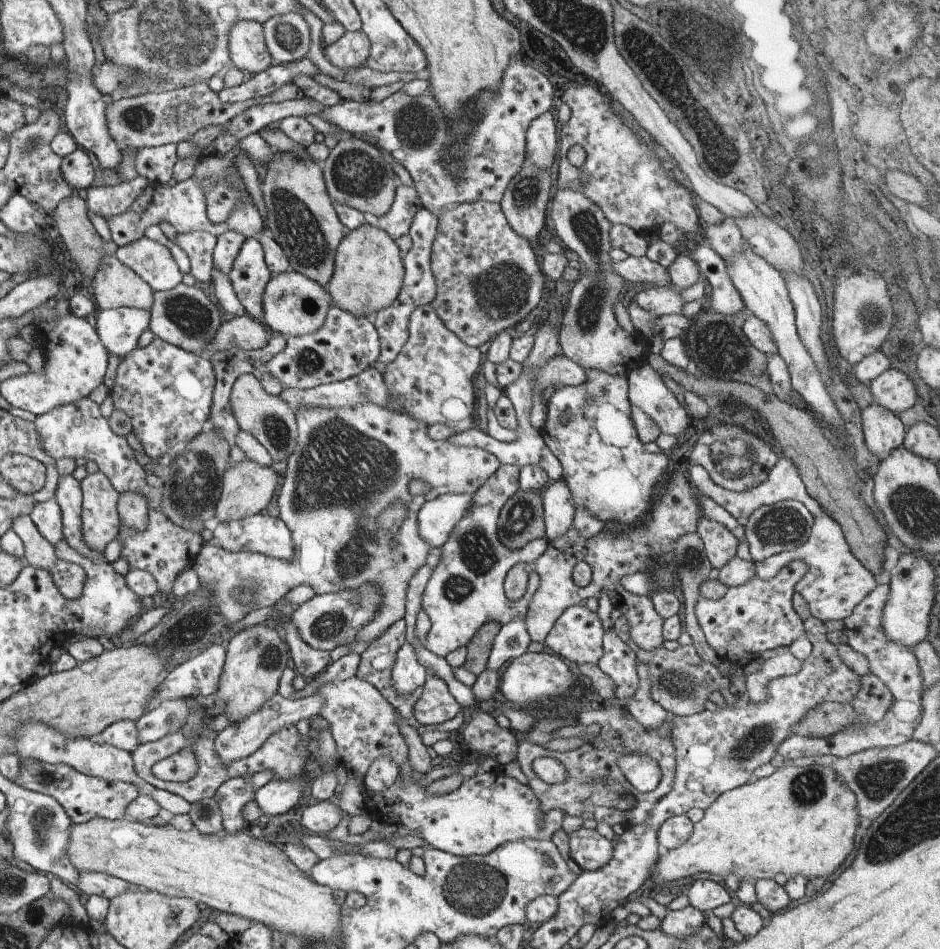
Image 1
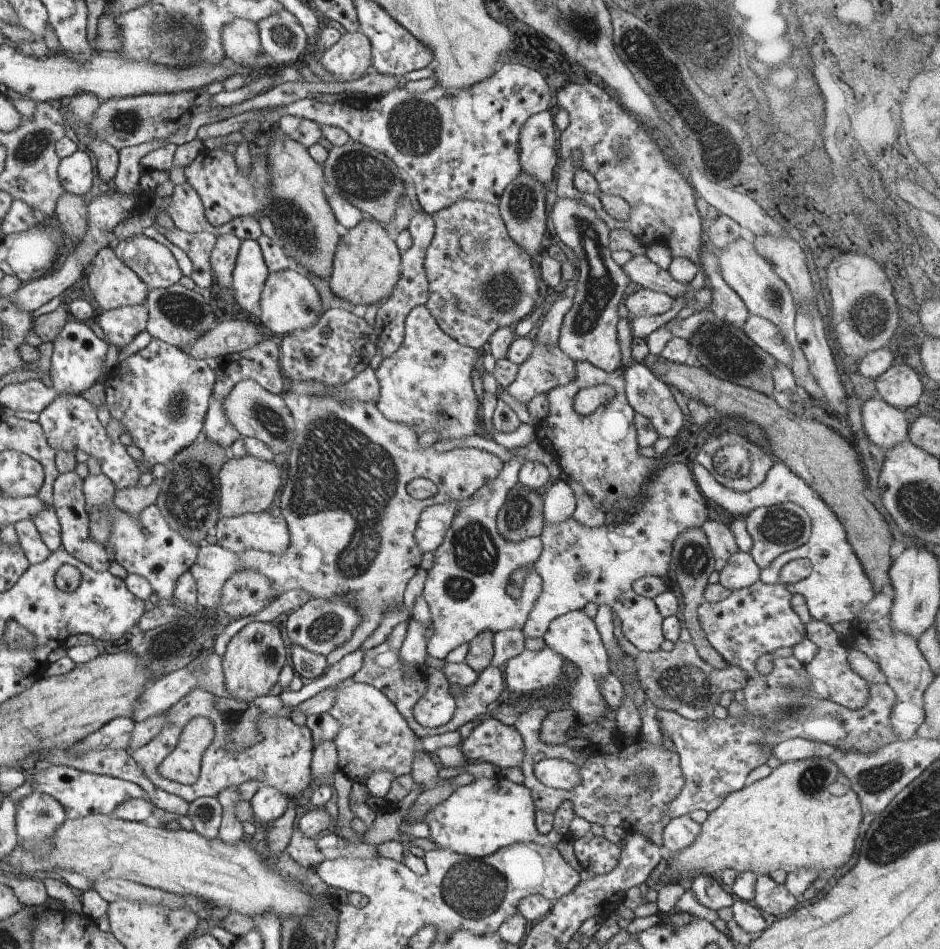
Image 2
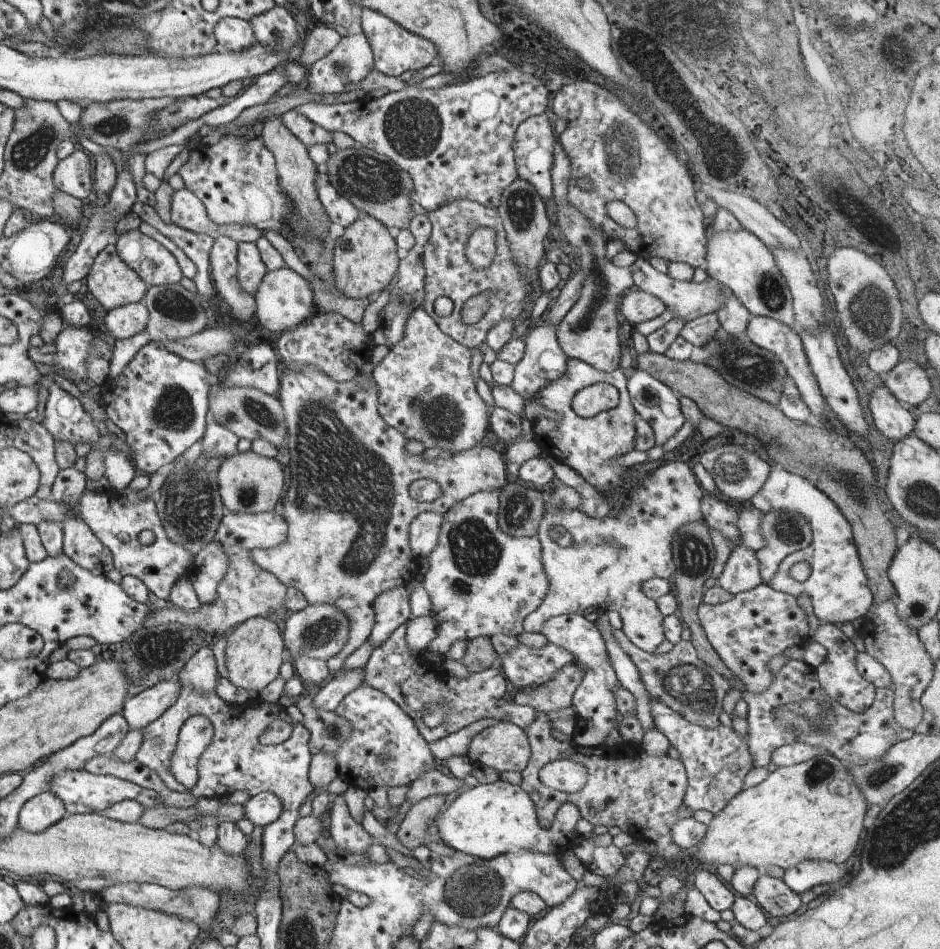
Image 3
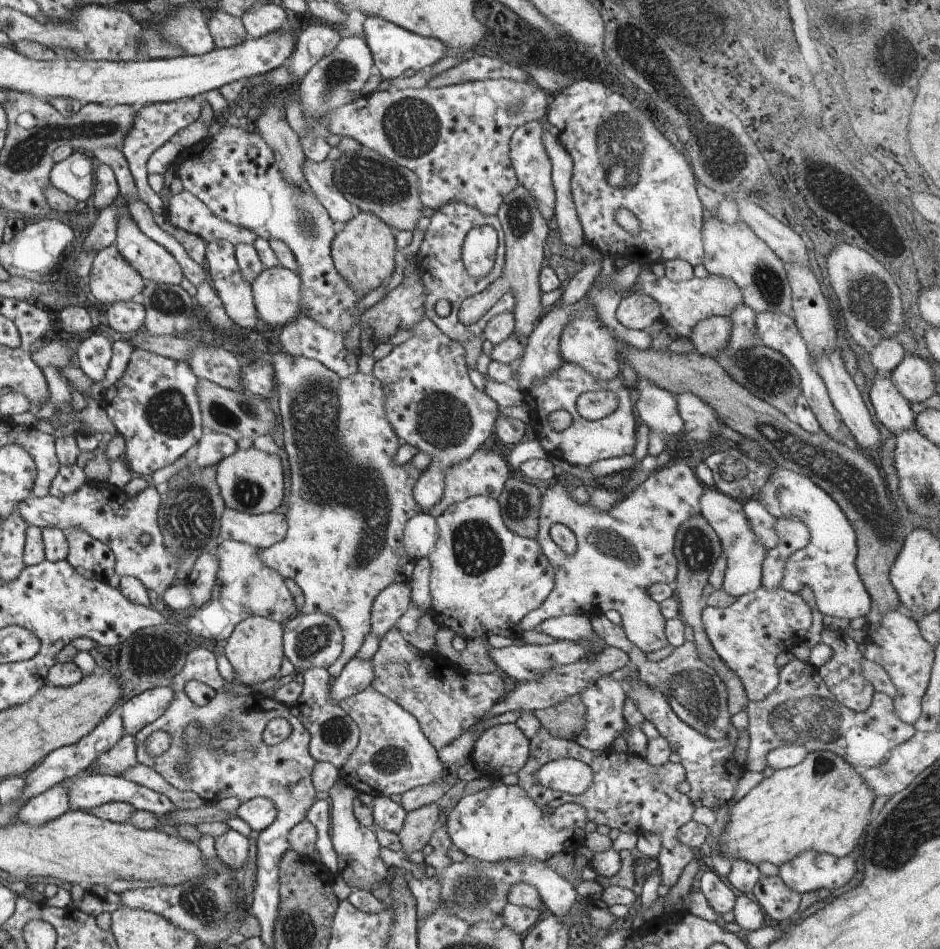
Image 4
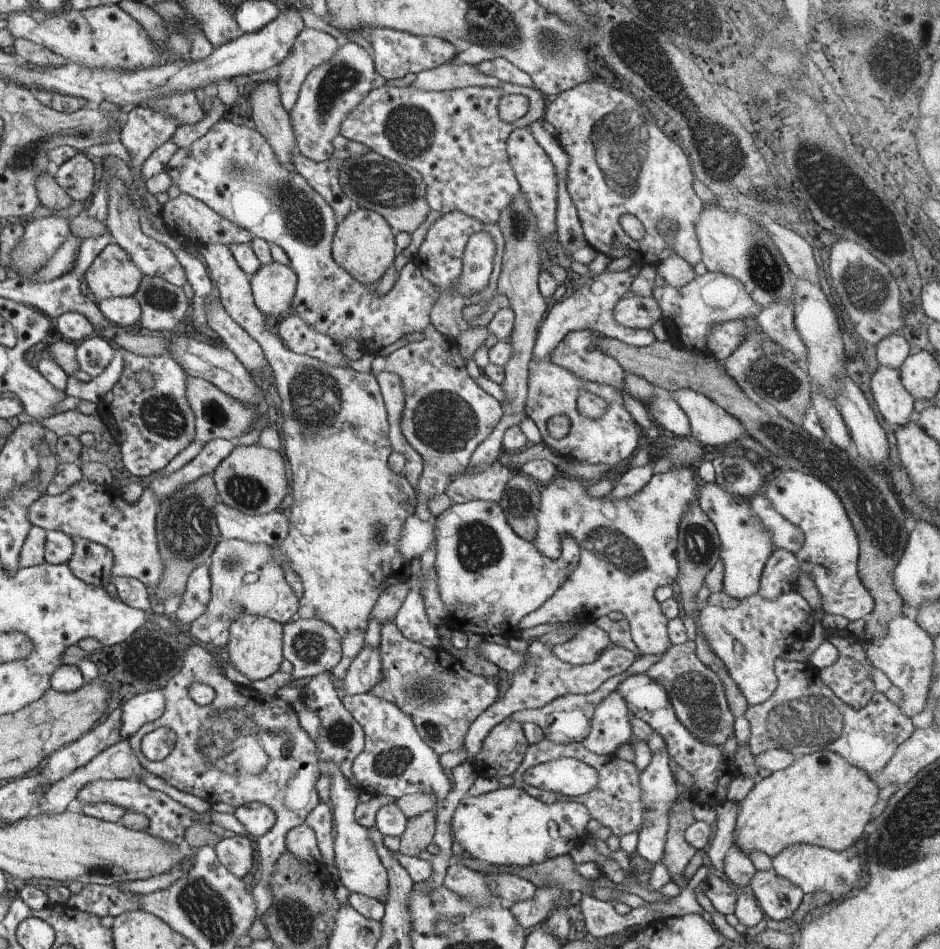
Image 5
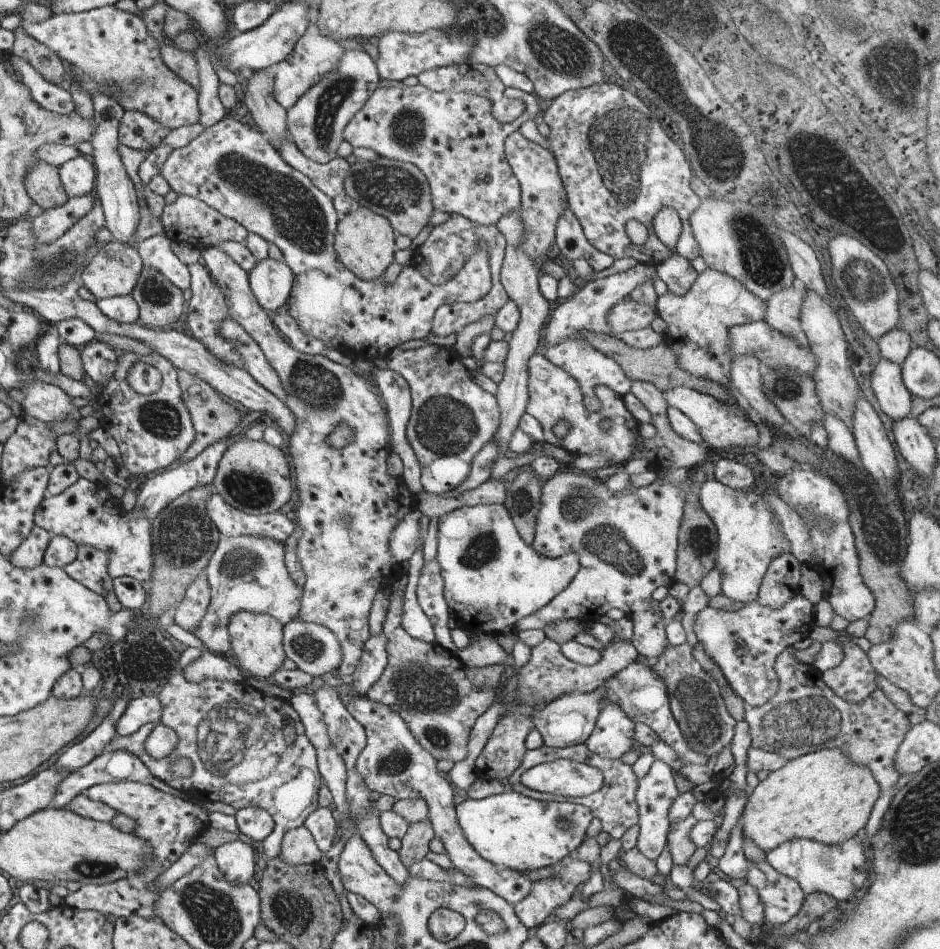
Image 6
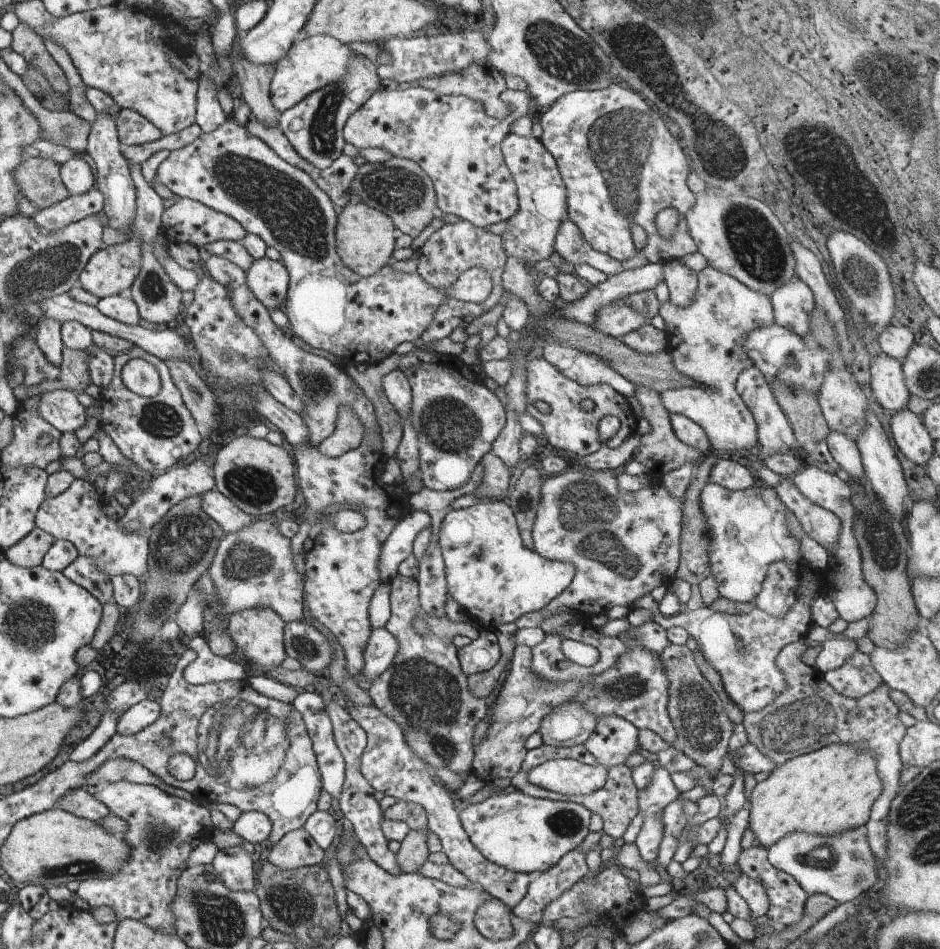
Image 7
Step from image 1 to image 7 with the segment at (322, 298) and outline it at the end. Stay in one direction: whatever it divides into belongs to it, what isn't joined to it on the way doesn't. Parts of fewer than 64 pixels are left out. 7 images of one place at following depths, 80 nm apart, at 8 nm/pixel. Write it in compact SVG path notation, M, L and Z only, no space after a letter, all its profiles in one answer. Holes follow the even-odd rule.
M262 257L245 270L250 292L269 310L282 307L289 287L289 272L284 264Z

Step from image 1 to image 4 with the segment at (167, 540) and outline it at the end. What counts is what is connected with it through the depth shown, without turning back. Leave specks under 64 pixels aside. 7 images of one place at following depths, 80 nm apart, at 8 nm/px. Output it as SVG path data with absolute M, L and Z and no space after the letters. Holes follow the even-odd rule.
M84 483L66 496L32 495L20 502L18 512L29 525L36 525L41 529L56 527L64 533L68 529L87 532L92 538L111 548L115 554L115 573L118 576L138 578L147 589L155 590L161 598L177 579L180 559L176 559L162 544L162 534L158 528L158 508L160 494L154 485L148 485L135 497L122 499L122 492L116 488L92 488ZM142 534L150 536L148 544L140 541Z

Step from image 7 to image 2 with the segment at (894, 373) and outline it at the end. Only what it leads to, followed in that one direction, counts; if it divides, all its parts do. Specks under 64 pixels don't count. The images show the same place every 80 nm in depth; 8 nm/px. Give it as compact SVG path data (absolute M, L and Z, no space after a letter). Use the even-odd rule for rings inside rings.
M882 397L870 398L862 409L868 438L884 450L901 443L909 436L909 420L904 410L892 406Z

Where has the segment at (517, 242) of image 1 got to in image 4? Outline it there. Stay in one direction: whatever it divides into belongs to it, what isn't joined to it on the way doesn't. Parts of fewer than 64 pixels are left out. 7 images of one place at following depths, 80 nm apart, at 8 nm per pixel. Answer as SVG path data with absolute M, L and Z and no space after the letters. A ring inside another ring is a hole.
M448 203L441 209L434 212L434 215L429 218L428 228L425 230L424 239L420 245L416 255L417 270L425 284L427 297L425 300L425 316L430 319L447 337L452 340L462 343L468 338L479 336L482 334L484 327L489 323L490 319L503 312L513 312L515 307L515 298L511 293L503 293L498 299L498 302L472 326L464 326L458 320L458 311L461 307L461 302L466 298L482 292L498 278L501 278L505 263L505 232L502 230L500 219L494 215L489 217L483 215L477 208L470 208L464 203ZM484 225L491 226L496 229L499 245L497 246L497 255L495 256L495 265L492 270L482 279L470 279L468 272L463 265L462 248L467 232L474 227ZM438 300L448 300L451 304L451 312L446 317L440 317L434 310Z

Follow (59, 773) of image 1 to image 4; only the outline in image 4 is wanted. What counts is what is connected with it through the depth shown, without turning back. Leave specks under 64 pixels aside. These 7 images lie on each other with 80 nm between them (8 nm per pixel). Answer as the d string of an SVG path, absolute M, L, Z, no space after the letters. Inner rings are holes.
M90 774L82 778L74 776L72 779L63 781L62 784L69 790L69 802L78 806L80 811L88 811L99 807L104 803L130 803L138 811L148 811L155 814L160 821L171 812L178 812L180 809L164 794L153 791L141 784L132 782L126 777L116 775Z

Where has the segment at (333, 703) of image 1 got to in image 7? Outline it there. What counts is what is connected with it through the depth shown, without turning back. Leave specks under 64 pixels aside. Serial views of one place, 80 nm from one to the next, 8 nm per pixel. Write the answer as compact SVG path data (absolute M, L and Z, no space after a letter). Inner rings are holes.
M376 706L348 708L350 716L365 730L367 745L361 756L361 771L368 782L385 795L398 801L420 805L427 814L427 828L440 838L441 851L462 874L478 884L490 896L501 900L511 909L522 902L530 884L528 873L519 873L488 860L472 844L459 819L457 800L422 759L419 759L405 741L405 734L397 722L388 718Z

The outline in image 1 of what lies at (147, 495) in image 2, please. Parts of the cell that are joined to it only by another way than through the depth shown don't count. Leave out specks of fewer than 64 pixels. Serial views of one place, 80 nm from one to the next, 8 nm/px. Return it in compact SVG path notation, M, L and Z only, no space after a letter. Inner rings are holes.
M123 492L118 499L118 512L122 525L137 531L147 529L149 502L143 494Z

